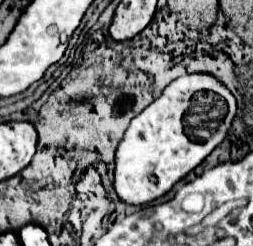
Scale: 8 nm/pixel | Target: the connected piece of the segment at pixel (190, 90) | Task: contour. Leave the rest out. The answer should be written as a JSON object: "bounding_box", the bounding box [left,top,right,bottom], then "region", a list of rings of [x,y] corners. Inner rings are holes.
{"bounding_box":[115,73,237,205],"region":[[[189,73],[171,81],[159,99],[133,117],[115,157],[115,191],[129,205],[143,205],[165,195],[179,179],[193,171],[227,135],[231,117],[237,113],[237,101],[221,79],[209,73]],[[197,91],[213,91],[227,101],[227,115],[221,125],[207,127],[201,123],[187,123],[187,109]]]}

